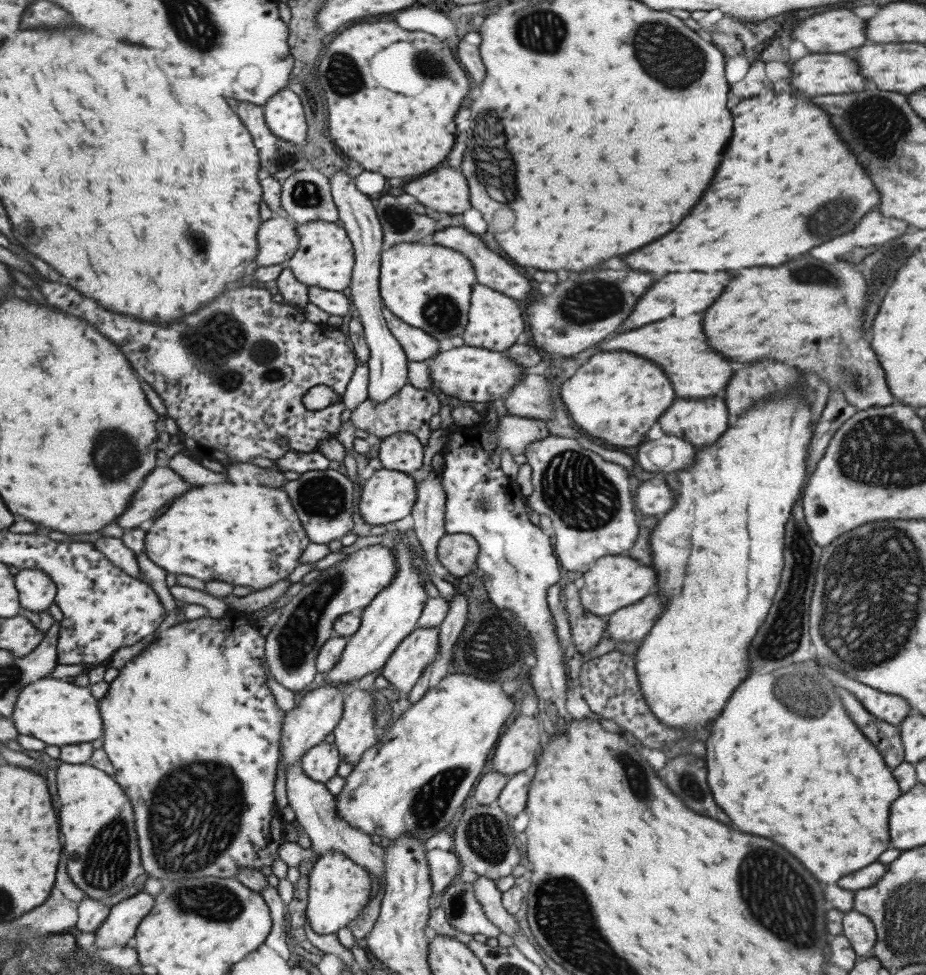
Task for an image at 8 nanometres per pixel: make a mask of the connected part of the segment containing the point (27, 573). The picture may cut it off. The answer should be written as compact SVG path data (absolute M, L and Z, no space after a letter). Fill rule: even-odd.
M31 568L15 569L20 605L33 612L43 612L56 602L58 586L47 572Z

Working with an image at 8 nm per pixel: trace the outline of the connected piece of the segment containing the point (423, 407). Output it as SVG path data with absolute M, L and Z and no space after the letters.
M407 383L381 404L375 404L367 399L361 402L351 412L350 420L354 428L369 433L369 440L374 437L381 440L397 432L407 432L415 436L421 447L424 448L430 435L428 420L433 414L438 414L440 408L438 398L432 393L431 390L418 390Z

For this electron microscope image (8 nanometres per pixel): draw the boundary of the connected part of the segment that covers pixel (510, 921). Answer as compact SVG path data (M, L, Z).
M479 876L472 883L473 895L483 908L483 915L487 921L495 925L503 934L512 937L514 932L519 931L518 923L513 915L509 915L502 907L499 890L489 878Z

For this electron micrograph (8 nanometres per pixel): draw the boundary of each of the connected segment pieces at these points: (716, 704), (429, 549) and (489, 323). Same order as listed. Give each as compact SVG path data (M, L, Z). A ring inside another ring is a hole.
M785 394L785 396L775 396L773 400L765 400L761 404L757 404L757 408L749 408L749 412L743 412L735 424L731 424L719 440L715 440L713 446L701 446L694 457L689 468L683 471L671 473L657 473L670 486L670 490L674 492L675 504L670 506L662 515L658 516L658 521L650 530L648 542L650 546L651 567L656 572L656 586L653 591L664 600L665 608L660 612L658 619L650 626L647 634L638 644L638 648L634 655L634 672L638 678L638 685L643 695L645 704L657 717L657 720L668 728L677 728L678 730L688 732L689 736L697 734L701 727L707 722L711 722L719 710L723 708L725 700L729 698L729 694L733 692L733 688L748 675L748 646L751 639L755 636L757 628L763 624L765 616L771 608L774 594L777 592L779 584L779 576L781 576L781 568L783 566L783 547L784 547L784 530L787 518L790 515L791 507L795 505L797 496L800 496L800 490L806 482L806 458L808 455L808 446L813 435L811 428L811 410L809 403L805 398L799 398L795 394ZM743 446L769 446L769 448L743 448ZM741 450L751 450L751 452L759 452L753 456L741 454Z
M431 469L423 478L416 493L415 504L411 508L413 534L423 550L423 560L433 566L436 544L444 531L445 495L440 485L440 471Z
M475 283L472 284L468 306L468 321L460 336L465 345L475 348L487 348L491 351L504 351L523 334L525 324L521 310L515 299L509 298L492 288Z

